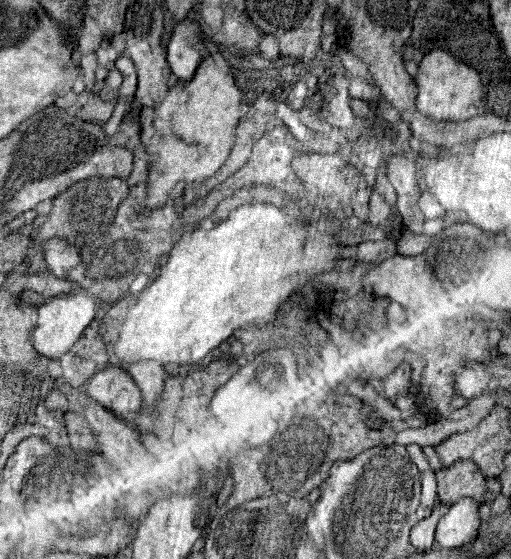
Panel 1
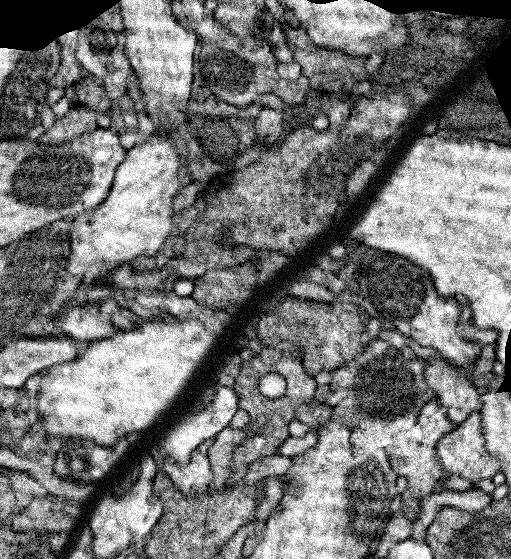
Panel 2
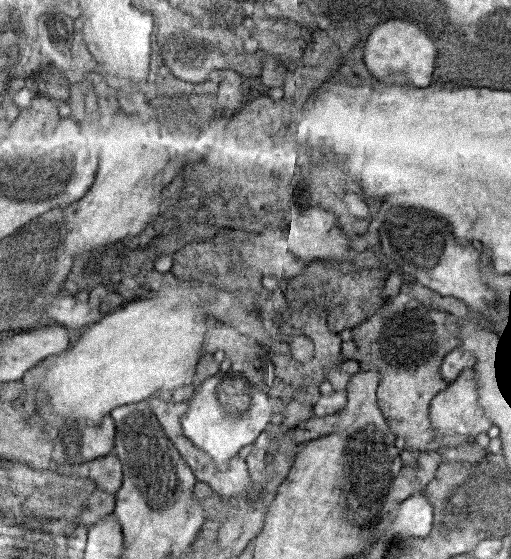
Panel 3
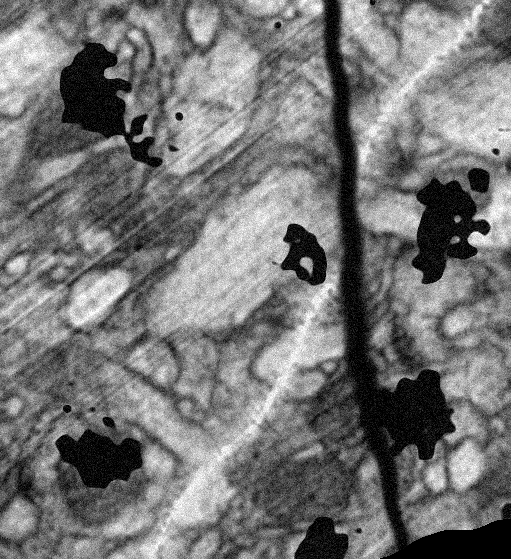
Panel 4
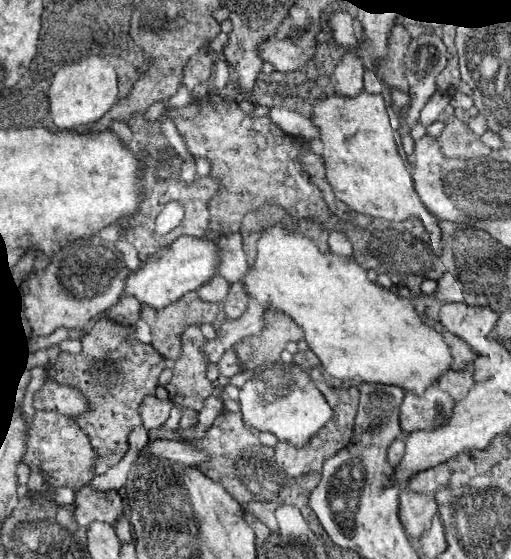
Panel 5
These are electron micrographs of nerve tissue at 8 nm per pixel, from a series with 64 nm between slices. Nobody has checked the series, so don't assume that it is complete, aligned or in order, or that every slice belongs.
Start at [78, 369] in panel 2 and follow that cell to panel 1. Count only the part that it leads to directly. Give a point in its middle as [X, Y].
[229, 278]

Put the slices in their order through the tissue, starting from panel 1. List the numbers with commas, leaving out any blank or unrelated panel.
1, 4, 5, 3, 2

